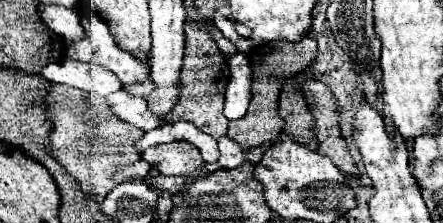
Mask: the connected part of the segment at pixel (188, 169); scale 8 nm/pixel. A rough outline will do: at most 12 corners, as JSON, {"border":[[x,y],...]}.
{"border":[[188,142],[156,144],[142,158],[162,174],[200,176],[202,156]]}

